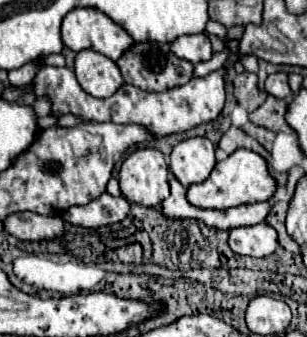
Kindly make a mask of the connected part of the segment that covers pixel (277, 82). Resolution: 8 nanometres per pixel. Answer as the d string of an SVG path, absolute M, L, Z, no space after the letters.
M273 73L273 75L269 75L267 81L265 81L265 91L269 95L285 99L291 93L291 89L287 85L287 73Z

